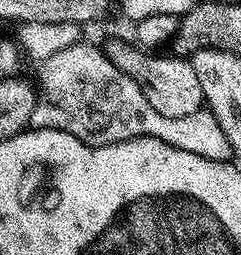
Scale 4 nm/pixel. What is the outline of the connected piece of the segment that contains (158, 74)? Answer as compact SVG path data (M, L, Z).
M130 40L127 41L111 41L105 45L107 58L118 69L125 71L125 75L129 75L137 87L141 87L145 99L149 99L149 107L153 107L157 115L165 115L165 119L181 119L194 117L204 108L201 83L197 83L197 71L193 71L190 60L170 55L148 55L144 50L134 47Z

